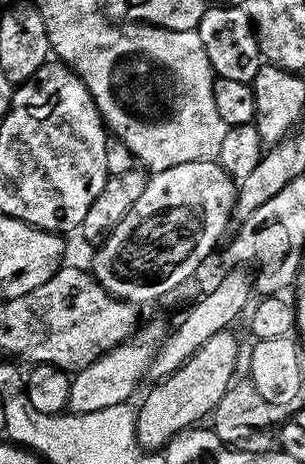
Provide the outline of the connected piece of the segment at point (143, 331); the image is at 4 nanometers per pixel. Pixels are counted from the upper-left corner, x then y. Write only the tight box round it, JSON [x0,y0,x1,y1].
[67,321,168,414]

